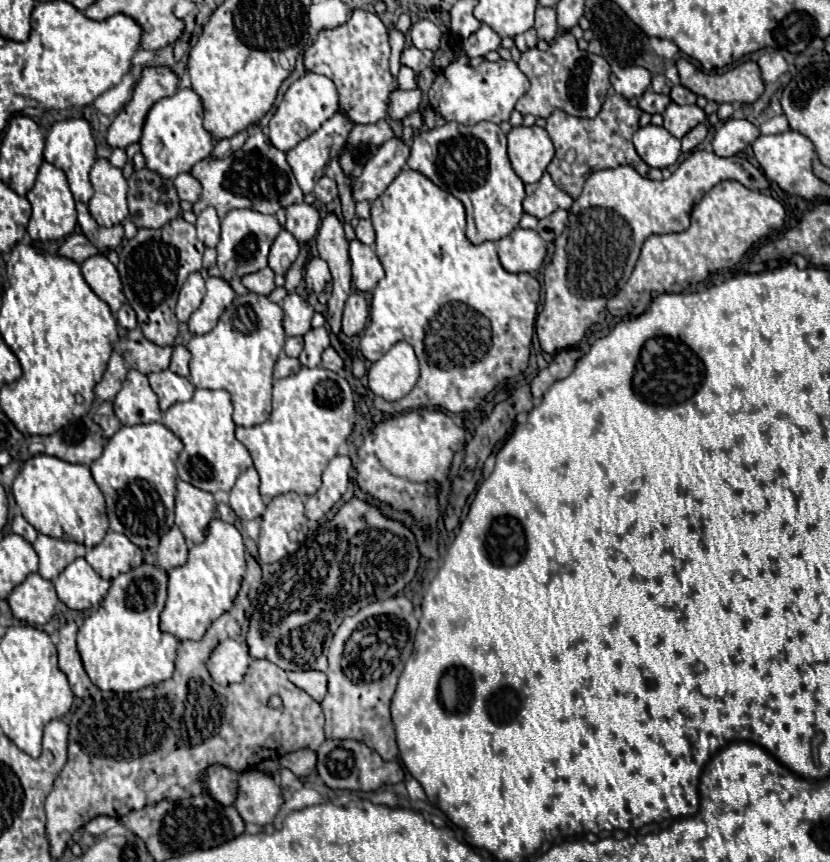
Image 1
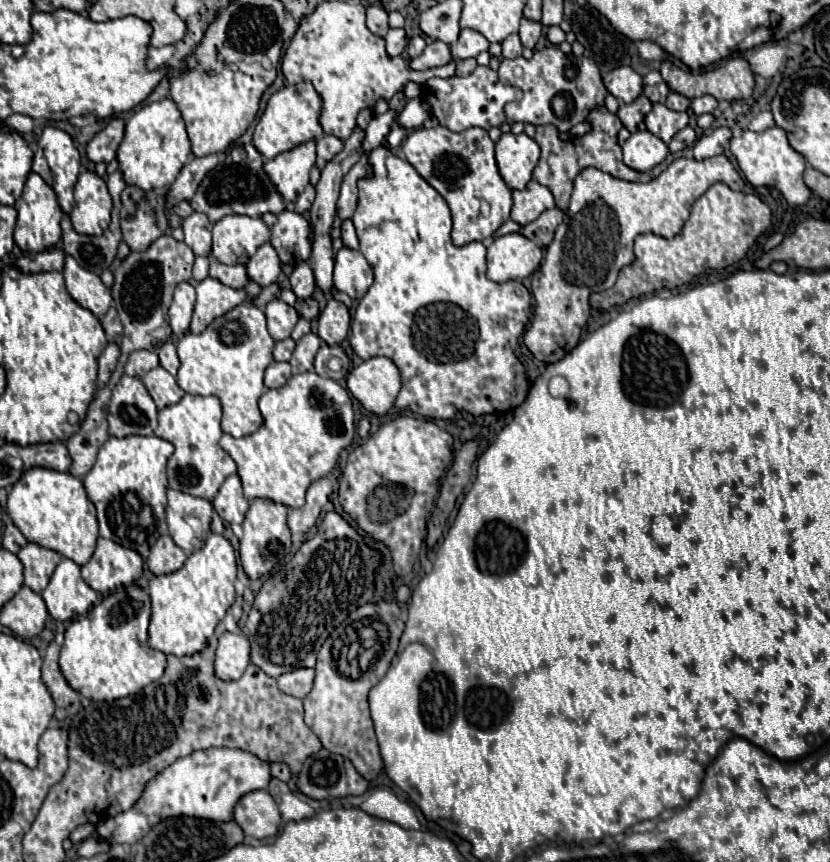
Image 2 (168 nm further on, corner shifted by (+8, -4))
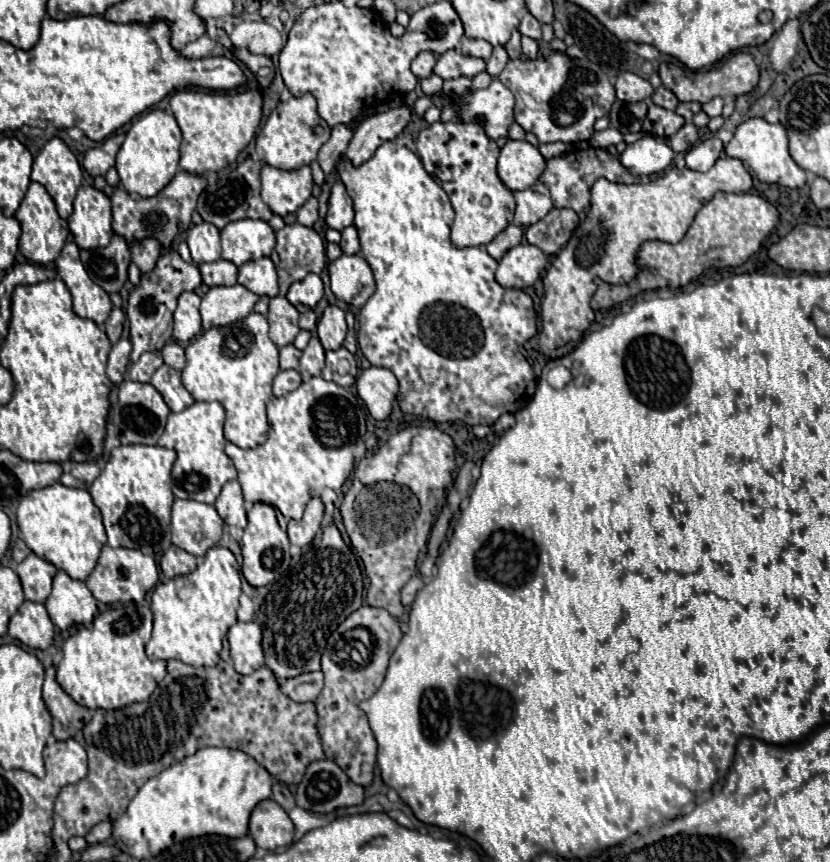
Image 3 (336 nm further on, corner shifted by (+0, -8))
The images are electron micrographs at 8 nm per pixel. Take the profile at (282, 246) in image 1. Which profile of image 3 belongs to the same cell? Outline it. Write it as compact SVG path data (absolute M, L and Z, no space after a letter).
M260 258L238 266L238 282L258 296L278 294L278 276L270 258Z

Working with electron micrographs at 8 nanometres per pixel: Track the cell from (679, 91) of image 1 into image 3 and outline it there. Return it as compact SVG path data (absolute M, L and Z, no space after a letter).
M682 102L682 104L676 108L676 112L678 112L686 122L690 122L692 116L698 114L700 110L702 110L702 106L700 106L698 102Z

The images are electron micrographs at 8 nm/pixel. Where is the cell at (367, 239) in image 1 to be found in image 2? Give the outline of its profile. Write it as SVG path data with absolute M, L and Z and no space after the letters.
M352 220L342 222L342 242L344 242L344 246L358 250L358 236L356 236L356 228L354 228Z

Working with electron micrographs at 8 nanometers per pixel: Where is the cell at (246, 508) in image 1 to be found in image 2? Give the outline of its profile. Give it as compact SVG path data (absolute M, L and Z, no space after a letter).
M238 474L228 476L216 494L216 512L230 524L242 524L250 504L242 494L242 482Z

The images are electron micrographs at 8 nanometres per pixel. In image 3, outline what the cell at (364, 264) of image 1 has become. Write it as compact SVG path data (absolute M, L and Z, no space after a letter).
M342 254L338 260L328 264L328 274L334 296L350 306L360 308L376 290L372 270L362 254Z

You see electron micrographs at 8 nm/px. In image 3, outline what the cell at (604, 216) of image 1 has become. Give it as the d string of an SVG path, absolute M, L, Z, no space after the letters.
M726 156L718 158L708 172L672 168L648 184L618 184L604 178L596 180L590 190L592 206L586 220L572 232L566 248L560 250L542 279L540 352L546 358L556 360L580 344L584 332L594 322L590 298L598 288L596 282L628 284L636 278L638 266L634 260L642 242L662 240L676 244L684 238L696 212L710 202L716 192L748 192L750 188L752 176L744 162Z

